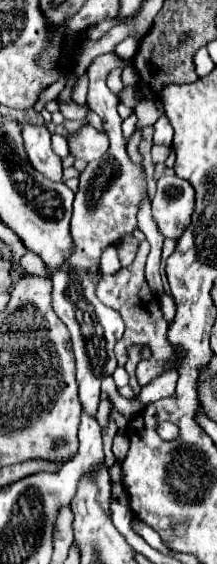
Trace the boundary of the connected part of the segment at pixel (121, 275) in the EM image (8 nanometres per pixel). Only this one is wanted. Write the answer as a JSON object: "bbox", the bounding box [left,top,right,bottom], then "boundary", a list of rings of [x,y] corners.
{"bbox":[96,241,166,367],"boundary":[[[142,241],[140,247],[138,247],[138,255],[136,255],[136,259],[134,259],[134,263],[130,267],[120,269],[114,275],[104,275],[102,273],[100,279],[98,279],[98,283],[96,283],[96,295],[98,295],[98,299],[104,305],[116,309],[122,315],[122,319],[126,323],[126,329],[128,329],[128,339],[126,339],[126,335],[122,335],[122,339],[114,347],[114,355],[118,359],[118,365],[122,365],[122,367],[128,361],[128,347],[130,345],[142,345],[142,343],[166,337],[166,319],[162,315],[158,299],[152,295],[148,299],[144,297],[144,301],[142,301],[142,295],[140,295],[140,293],[152,293],[150,287],[148,287],[148,283],[146,283],[146,277],[144,277],[144,265],[146,265],[148,251],[150,251],[148,241]]]}

